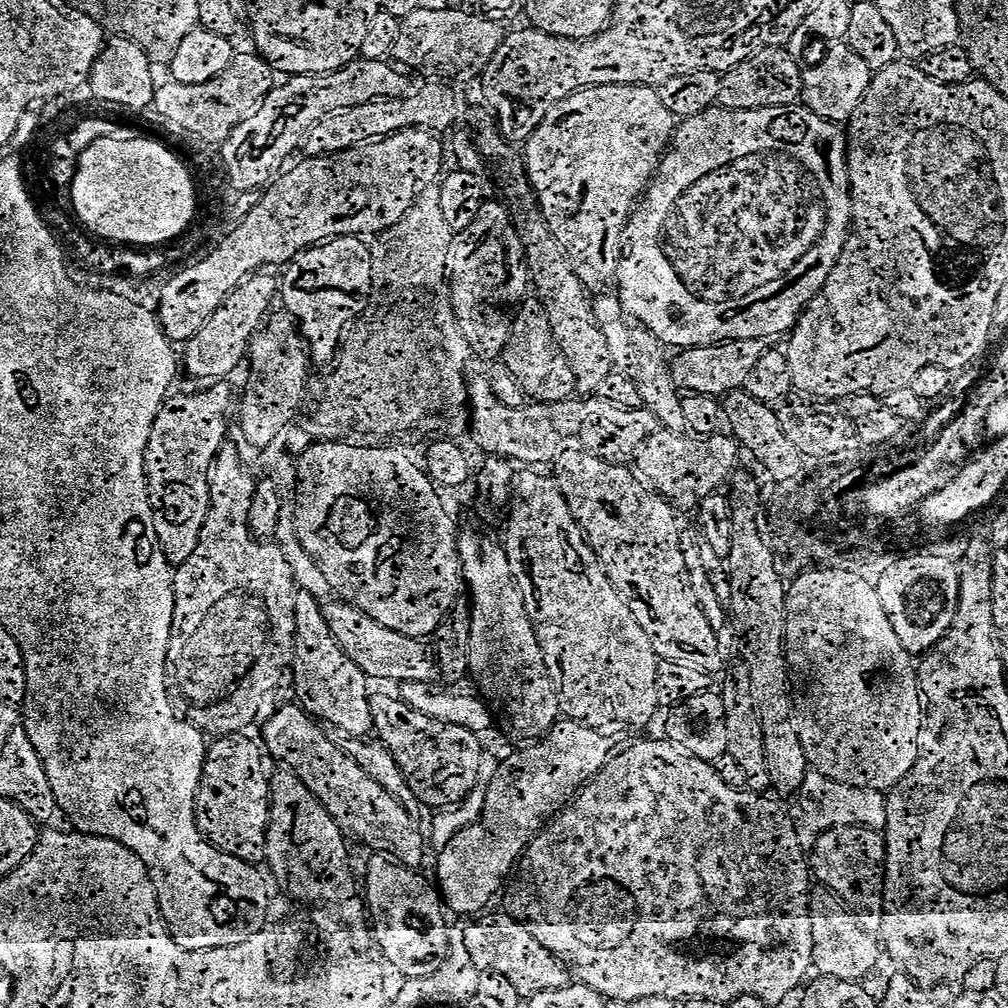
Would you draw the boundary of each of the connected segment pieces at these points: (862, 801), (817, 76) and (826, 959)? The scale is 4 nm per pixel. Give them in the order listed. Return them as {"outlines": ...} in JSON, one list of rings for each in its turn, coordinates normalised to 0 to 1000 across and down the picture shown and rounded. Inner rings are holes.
{"outlines":[[[[803,764],[798,770],[788,797],[794,805],[794,811],[789,811],[790,829],[799,843],[810,838],[810,833],[824,821],[835,819],[851,819],[852,821],[867,821],[876,823],[879,819],[879,800],[881,795],[878,787],[864,786],[858,782],[839,780],[835,776],[827,776],[827,772],[819,772],[815,767]]],[[[829,42],[822,48],[825,49],[807,67],[797,68],[798,76],[794,93],[797,106],[812,113],[812,117],[821,119],[830,125],[837,125],[853,108],[867,69],[862,63],[855,62],[855,58],[851,58],[851,54],[847,54],[847,50],[842,48],[840,43]]],[[[810,879],[804,885],[804,904],[806,907],[806,930],[808,942],[806,954],[813,968],[822,968],[832,972],[856,973],[869,960],[875,948],[875,940],[870,930],[864,925],[847,919],[848,909],[816,879]],[[849,935],[849,938],[847,938]],[[870,937],[870,938],[869,938]]]]}

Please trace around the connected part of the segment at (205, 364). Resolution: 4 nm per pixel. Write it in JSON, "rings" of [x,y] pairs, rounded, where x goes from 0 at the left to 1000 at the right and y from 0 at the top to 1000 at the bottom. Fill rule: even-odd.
{"rings":[[[251,272],[246,275],[242,281],[236,283],[228,293],[220,300],[220,304],[212,311],[204,319],[204,323],[200,323],[200,327],[196,327],[196,331],[192,331],[192,335],[188,337],[181,349],[181,365],[188,369],[194,377],[202,377],[198,379],[222,379],[227,375],[226,372],[237,363],[243,360],[246,352],[246,344],[250,341],[250,334],[258,328],[263,320],[262,313],[266,310],[266,305],[270,302],[270,294],[275,293],[276,278],[275,275],[262,274],[263,272]]]}

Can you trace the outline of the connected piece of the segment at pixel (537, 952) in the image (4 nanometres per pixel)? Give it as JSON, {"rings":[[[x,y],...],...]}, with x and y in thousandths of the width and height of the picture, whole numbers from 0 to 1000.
{"rings":[[[497,907],[485,913],[473,912],[458,925],[462,942],[469,951],[470,958],[477,964],[499,966],[514,982],[518,990],[534,986],[538,982],[558,982],[565,975],[563,960],[538,935],[526,927],[524,918],[513,915],[510,910]]]}

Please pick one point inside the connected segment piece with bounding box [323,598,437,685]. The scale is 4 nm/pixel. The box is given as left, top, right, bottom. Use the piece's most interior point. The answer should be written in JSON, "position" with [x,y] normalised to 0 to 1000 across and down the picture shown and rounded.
{"position":[379,649]}

